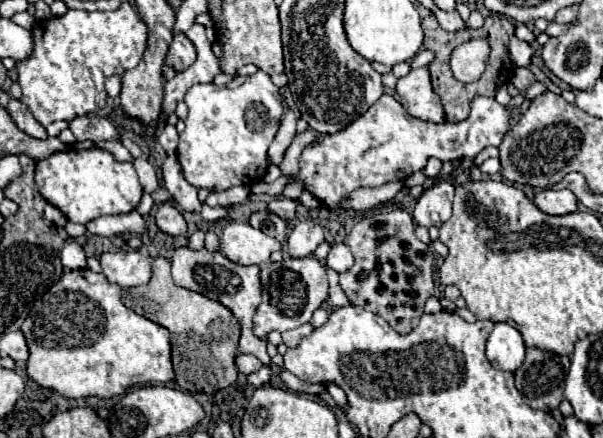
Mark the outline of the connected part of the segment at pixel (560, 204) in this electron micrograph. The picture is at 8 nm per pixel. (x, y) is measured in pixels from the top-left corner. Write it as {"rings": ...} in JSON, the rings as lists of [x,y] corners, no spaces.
{"rings":[[[542,190],[532,200],[544,214],[562,216],[578,210],[578,200],[570,190]]]}

